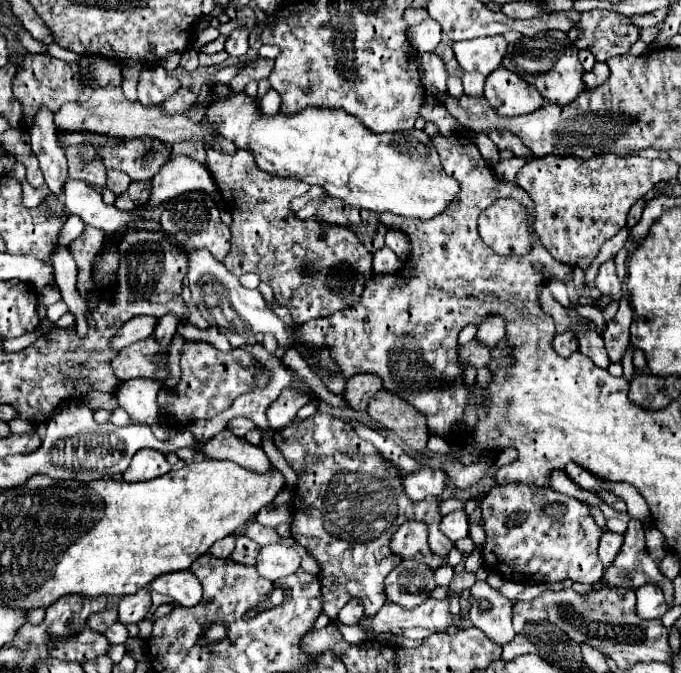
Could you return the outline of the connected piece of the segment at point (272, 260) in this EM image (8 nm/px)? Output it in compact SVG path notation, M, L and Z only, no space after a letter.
M206 147L206 153L208 171L214 177L216 187L220 189L220 195L232 215L232 249L224 259L224 265L232 275L240 277L244 273L256 273L262 281L266 281L272 287L276 301L290 309L296 325L308 323L310 319L328 317L338 309L354 305L362 297L364 285L372 277L372 255L358 241L356 233L346 225L316 219L300 221L296 219L296 213L290 209L290 201L294 197L306 194L310 185L292 177L272 177L272 173L264 173L256 165L254 157L244 149L238 149L232 157L222 155L210 147Z

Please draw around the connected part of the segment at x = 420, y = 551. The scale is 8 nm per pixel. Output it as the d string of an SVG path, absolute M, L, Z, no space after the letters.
M406 521L400 525L400 529L392 535L392 553L400 555L400 559L416 559L424 565L428 565L432 571L436 571L444 559L436 557L428 549L428 527L424 527L420 521Z

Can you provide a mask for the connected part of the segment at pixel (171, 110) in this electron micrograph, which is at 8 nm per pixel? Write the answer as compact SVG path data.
M180 87L168 101L164 101L164 105L158 105L160 107L160 111L162 113L166 113L166 115L176 115L176 113L185 113L192 119L192 121L201 120L201 117L204 112L204 106L200 112L191 111L192 105L196 103L196 97L186 89L186 87Z

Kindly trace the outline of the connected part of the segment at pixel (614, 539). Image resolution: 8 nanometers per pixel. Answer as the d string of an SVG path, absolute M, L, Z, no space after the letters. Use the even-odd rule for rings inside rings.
M606 531L600 539L600 547L598 547L598 557L602 561L602 565L612 565L612 561L616 559L616 553L620 553L624 543L624 537L612 531Z

